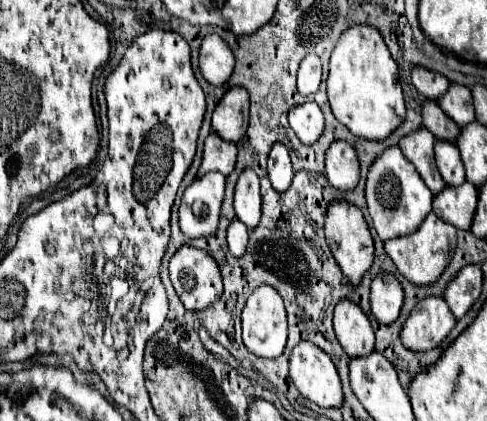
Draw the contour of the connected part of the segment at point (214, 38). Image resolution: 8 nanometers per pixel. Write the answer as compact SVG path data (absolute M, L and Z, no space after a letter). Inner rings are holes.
M208 34L200 46L200 72L208 84L222 86L234 70L234 54L218 34Z

